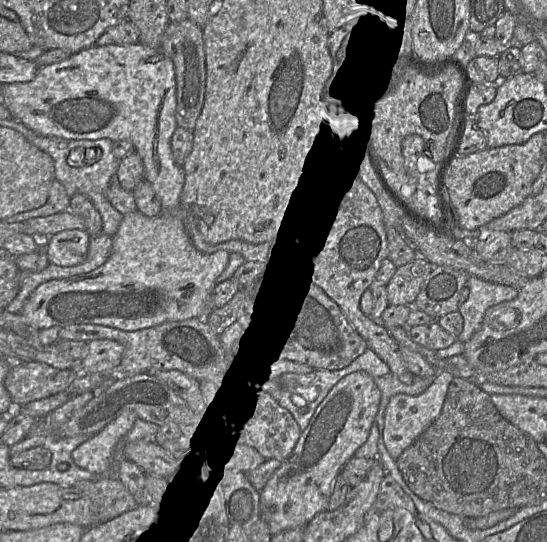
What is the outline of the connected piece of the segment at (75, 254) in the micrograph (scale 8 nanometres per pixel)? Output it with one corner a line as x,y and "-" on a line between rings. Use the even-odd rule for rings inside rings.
75,228
60,231
44,239
49,262
70,267
86,259
91,237
86,230

